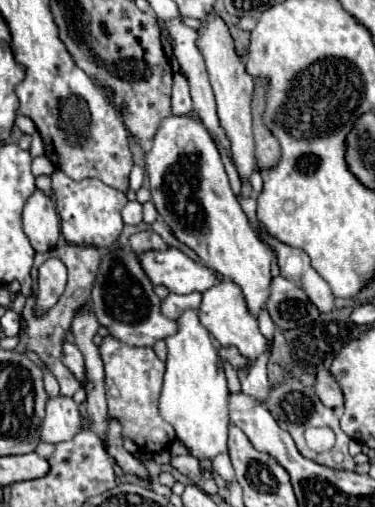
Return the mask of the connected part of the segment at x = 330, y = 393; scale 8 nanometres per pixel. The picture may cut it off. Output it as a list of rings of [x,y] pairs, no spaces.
[[[317,373],[317,385],[313,389],[319,395],[319,399],[323,401],[323,405],[329,409],[335,409],[345,403],[343,391],[341,391],[339,383],[331,377],[331,373]]]

